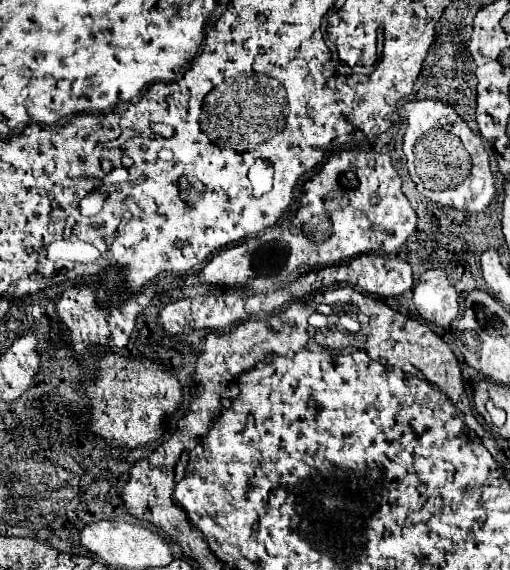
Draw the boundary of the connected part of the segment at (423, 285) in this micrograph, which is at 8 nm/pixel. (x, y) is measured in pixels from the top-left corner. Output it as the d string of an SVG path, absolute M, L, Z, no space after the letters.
M442 269L424 271L412 295L416 311L430 323L448 327L458 315L458 293Z

